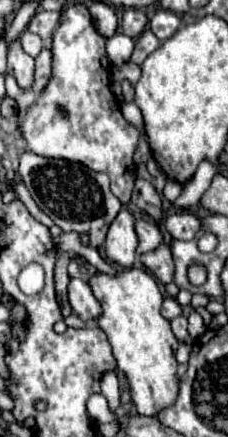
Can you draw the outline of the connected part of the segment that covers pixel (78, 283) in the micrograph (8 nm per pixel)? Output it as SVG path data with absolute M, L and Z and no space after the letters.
M71 278L69 280L69 302L77 316L85 322L95 320L101 314L101 304L93 296L93 290L87 280L83 278Z

